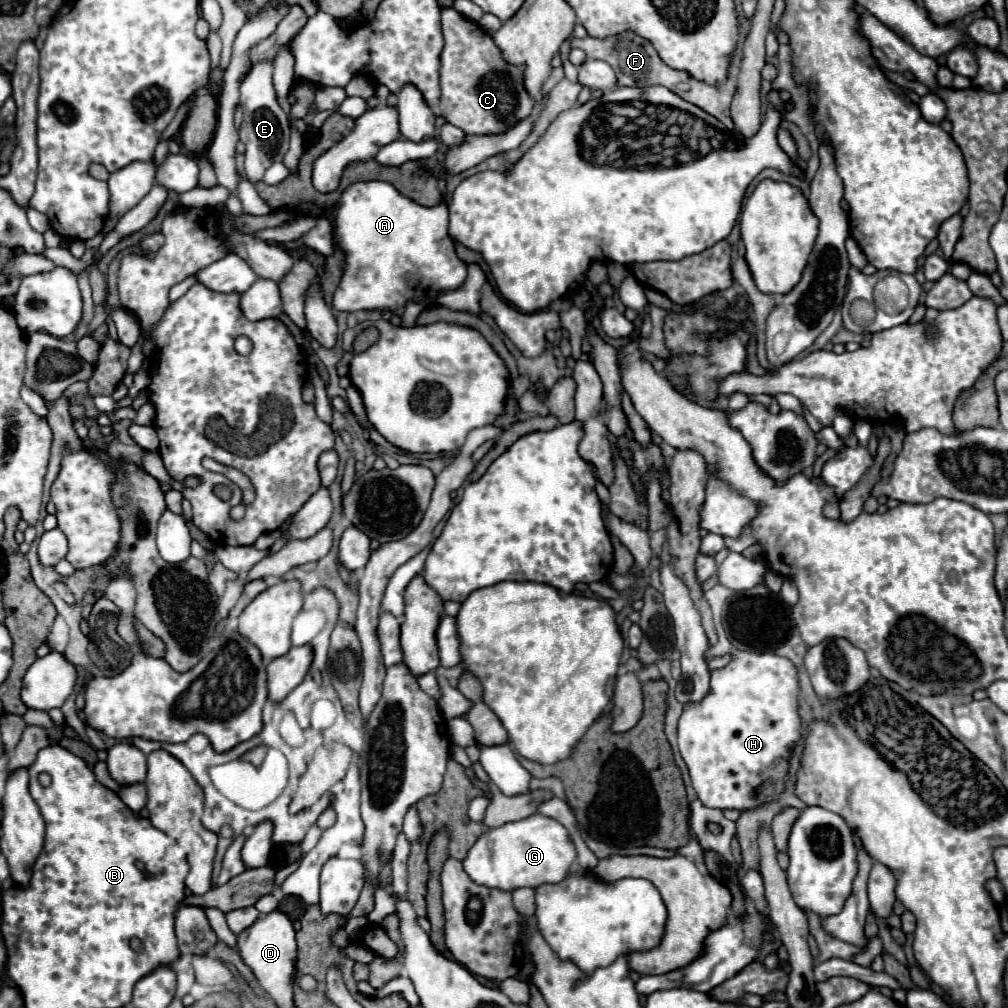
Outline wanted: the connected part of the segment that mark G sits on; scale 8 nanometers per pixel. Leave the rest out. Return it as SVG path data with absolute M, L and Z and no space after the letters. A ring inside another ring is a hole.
M532 814L482 834L462 860L464 872L480 886L512 892L524 886L542 886L562 882L576 860L576 848L568 830L554 818Z

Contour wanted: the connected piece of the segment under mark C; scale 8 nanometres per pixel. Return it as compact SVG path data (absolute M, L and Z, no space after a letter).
M454 8L442 10L444 50L440 54L442 98L438 114L466 134L496 134L532 114L532 98L522 84L522 68L502 60L492 36Z

